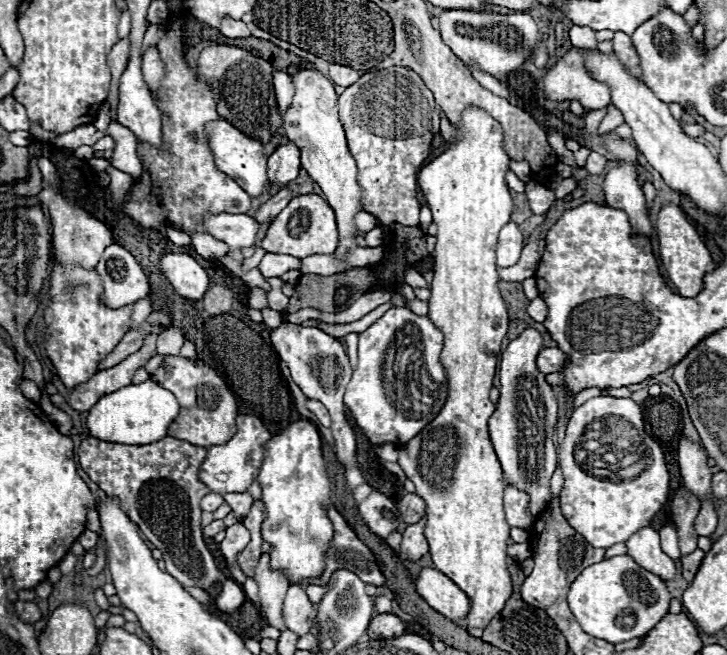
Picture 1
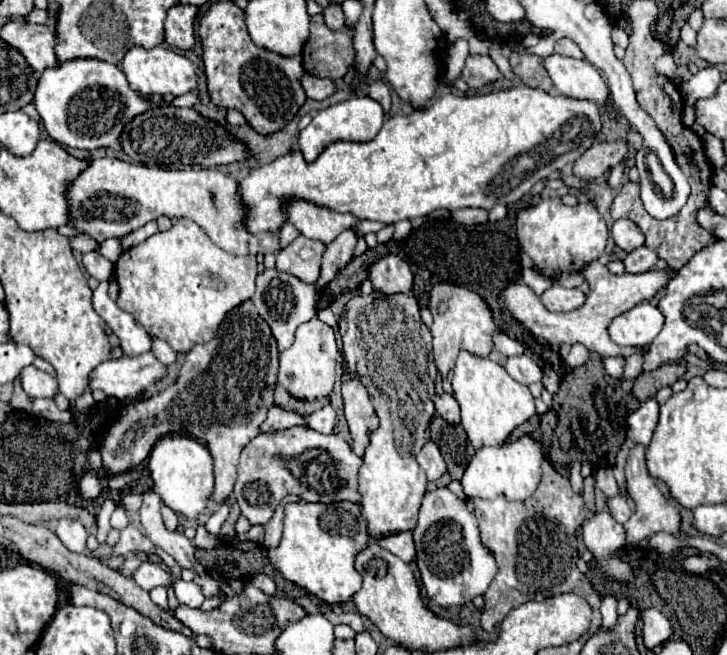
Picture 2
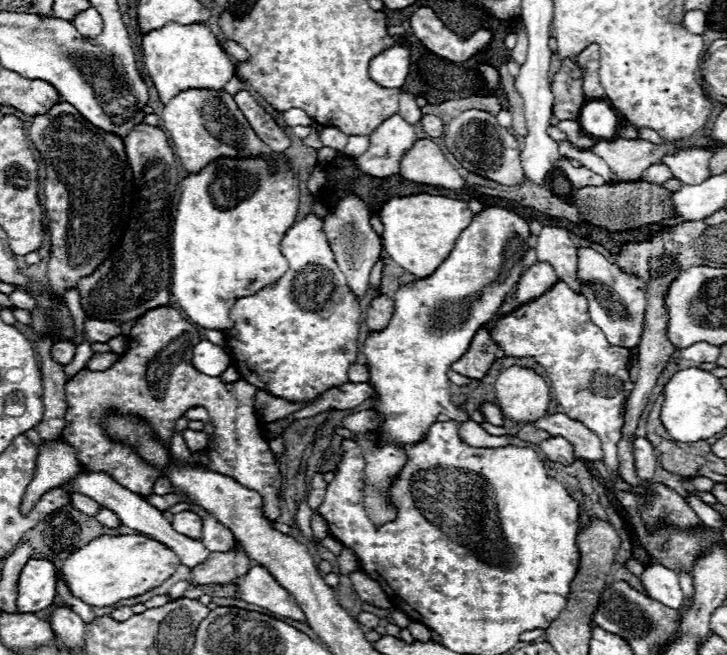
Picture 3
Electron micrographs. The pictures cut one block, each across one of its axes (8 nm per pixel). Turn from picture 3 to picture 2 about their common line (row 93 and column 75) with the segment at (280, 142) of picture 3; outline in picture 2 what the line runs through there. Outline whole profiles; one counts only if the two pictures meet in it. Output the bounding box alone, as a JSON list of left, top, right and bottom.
[70,234,96,254]

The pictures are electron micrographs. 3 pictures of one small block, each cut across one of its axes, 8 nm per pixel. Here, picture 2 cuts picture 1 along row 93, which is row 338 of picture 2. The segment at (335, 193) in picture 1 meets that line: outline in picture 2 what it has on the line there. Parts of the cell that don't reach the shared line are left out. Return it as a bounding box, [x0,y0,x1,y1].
[276,318,338,400]

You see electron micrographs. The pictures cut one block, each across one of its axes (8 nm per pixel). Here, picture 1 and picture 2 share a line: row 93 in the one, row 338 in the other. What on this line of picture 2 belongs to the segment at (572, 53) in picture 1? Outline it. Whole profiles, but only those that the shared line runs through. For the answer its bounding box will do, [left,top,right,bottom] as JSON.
[502,260,674,358]

